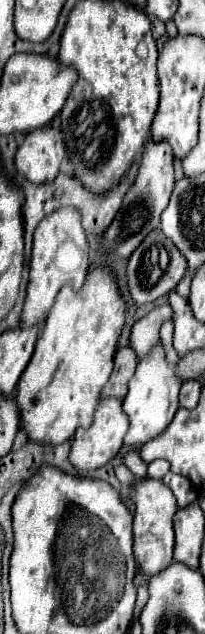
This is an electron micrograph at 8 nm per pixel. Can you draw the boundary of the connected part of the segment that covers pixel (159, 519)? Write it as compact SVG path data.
M141 478L133 486L129 486L127 496L121 496L121 500L131 508L133 512L133 550L135 558L139 560L139 574L143 576L143 586L139 588L137 602L135 602L135 618L141 614L145 602L147 602L147 578L165 570L173 562L173 514L177 512L175 496L171 488L163 480L153 478Z

